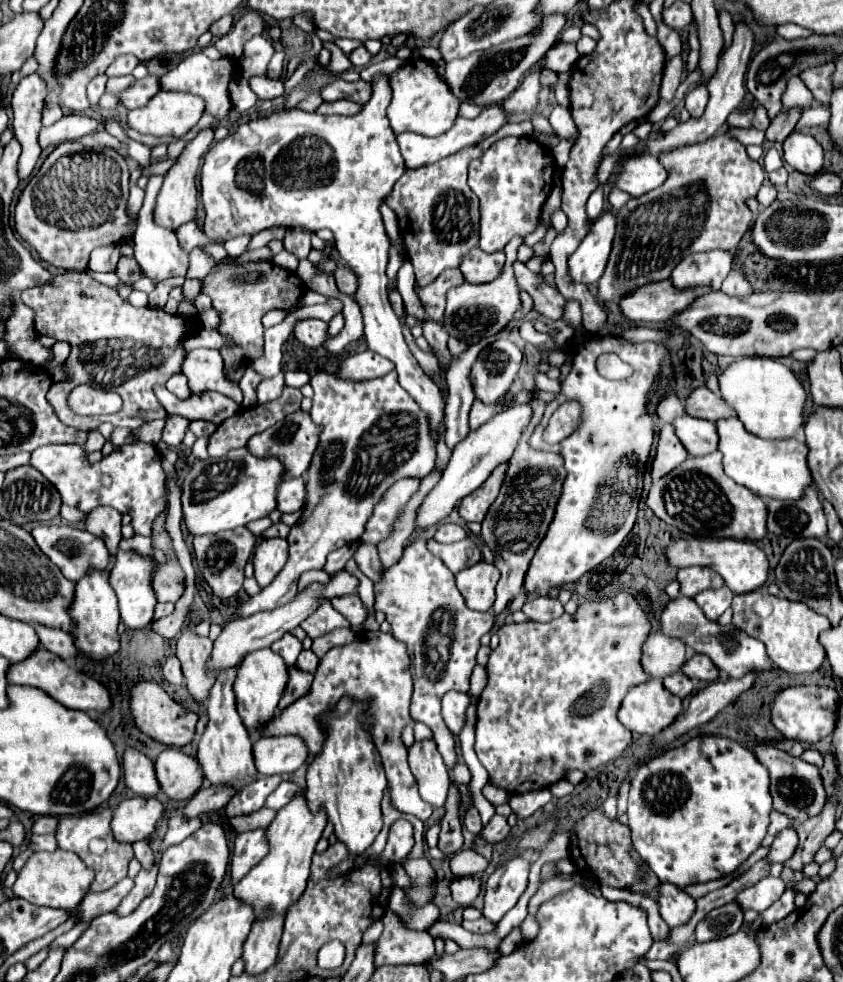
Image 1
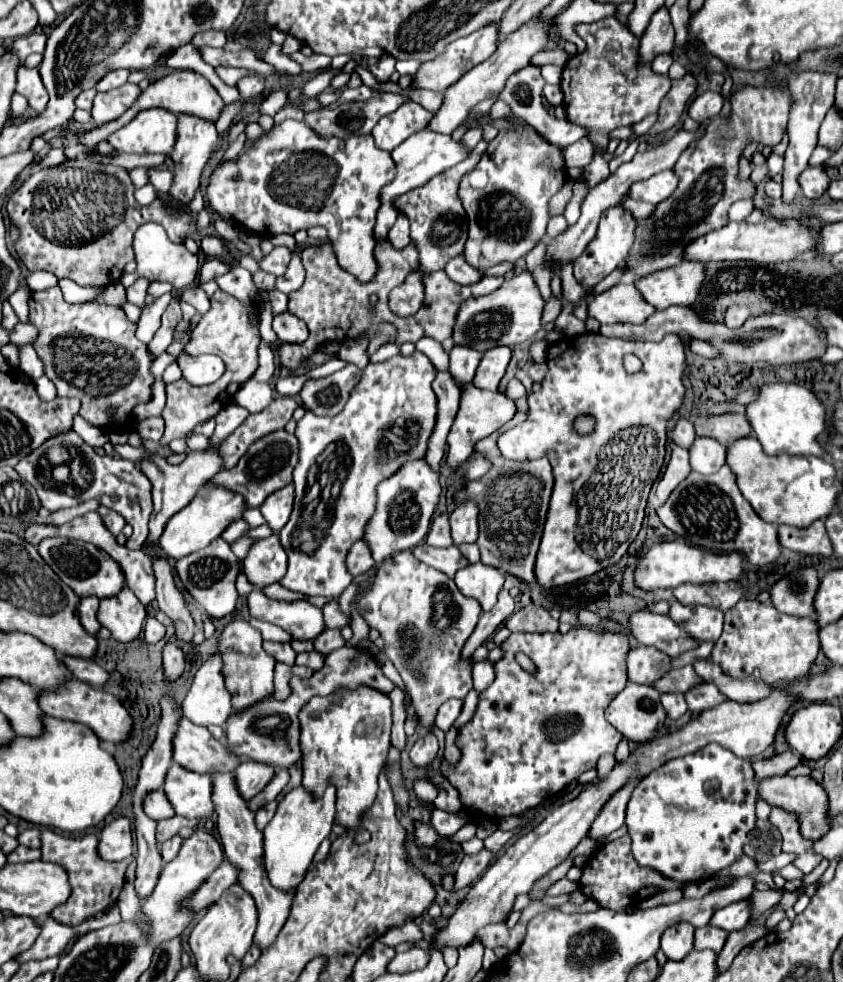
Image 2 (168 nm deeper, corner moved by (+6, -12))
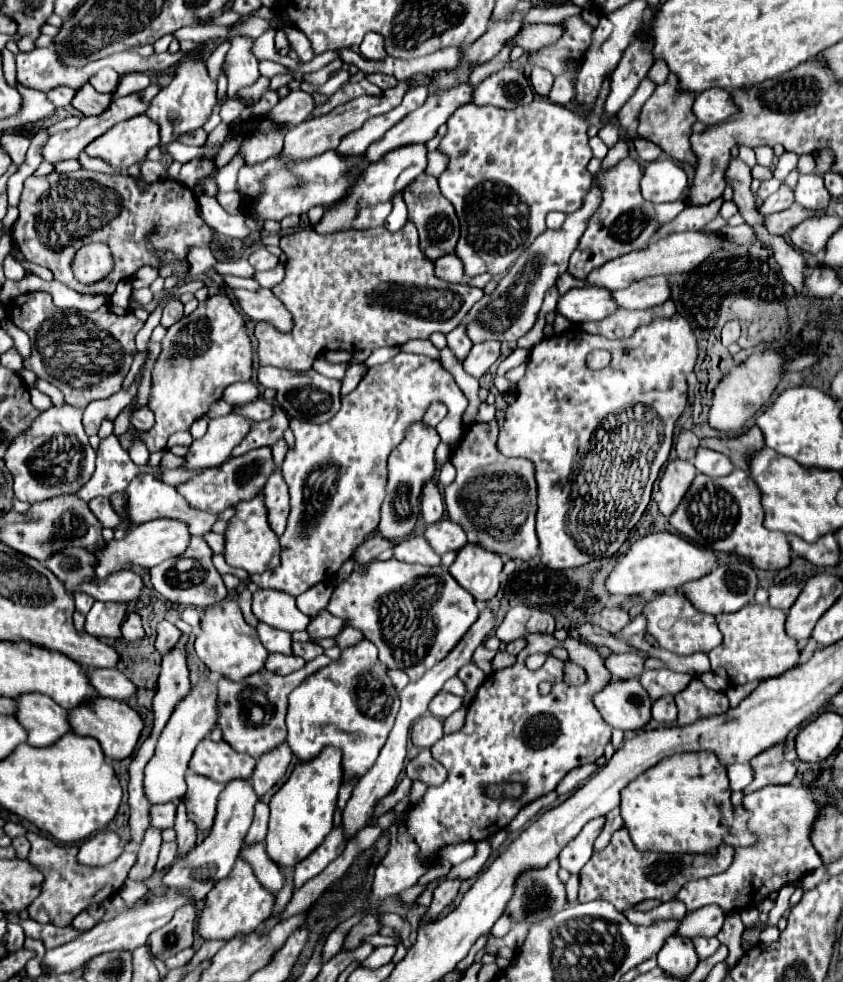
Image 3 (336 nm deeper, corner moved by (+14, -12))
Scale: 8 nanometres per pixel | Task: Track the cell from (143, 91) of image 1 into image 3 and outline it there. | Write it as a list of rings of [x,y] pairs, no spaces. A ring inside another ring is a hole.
[[[86,83],[82,89],[78,89],[72,107],[76,107],[84,117],[92,117],[102,113],[106,105],[110,105],[112,93],[98,93],[90,83]]]

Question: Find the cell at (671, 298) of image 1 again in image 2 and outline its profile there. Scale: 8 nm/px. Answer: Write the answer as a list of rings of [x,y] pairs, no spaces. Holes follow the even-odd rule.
[[[630,279],[614,285],[612,289],[598,293],[588,303],[588,315],[596,319],[598,323],[642,323],[650,313],[656,309],[650,309],[646,301],[642,301],[642,295],[638,289],[634,289],[634,283]]]

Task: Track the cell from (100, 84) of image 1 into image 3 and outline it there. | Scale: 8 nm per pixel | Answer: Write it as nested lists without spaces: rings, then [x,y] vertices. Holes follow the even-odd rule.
[[[56,87],[56,89],[52,89],[52,91],[48,93],[48,99],[50,99],[56,107],[66,107],[66,105],[72,103],[74,93],[76,93],[76,89],[72,89],[72,87]]]

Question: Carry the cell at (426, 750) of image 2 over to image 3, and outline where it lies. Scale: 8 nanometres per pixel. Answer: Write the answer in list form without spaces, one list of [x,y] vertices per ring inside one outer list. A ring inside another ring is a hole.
[[[424,715],[420,717],[412,729],[410,729],[410,739],[412,739],[412,745],[422,749],[422,747],[432,747],[440,737],[444,735],[442,731],[442,721],[432,717],[432,715]]]

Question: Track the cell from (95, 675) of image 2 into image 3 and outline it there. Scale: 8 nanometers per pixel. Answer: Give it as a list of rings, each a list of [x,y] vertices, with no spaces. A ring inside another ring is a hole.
[[[88,669],[88,677],[100,697],[128,699],[136,693],[136,687],[118,669]]]

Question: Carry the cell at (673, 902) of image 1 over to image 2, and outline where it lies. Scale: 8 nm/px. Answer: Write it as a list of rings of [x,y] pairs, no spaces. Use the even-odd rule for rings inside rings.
[[[672,925],[662,935],[662,947],[666,959],[682,961],[694,949],[694,927],[692,925]]]

